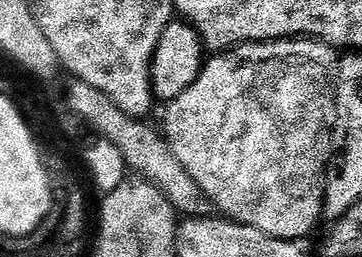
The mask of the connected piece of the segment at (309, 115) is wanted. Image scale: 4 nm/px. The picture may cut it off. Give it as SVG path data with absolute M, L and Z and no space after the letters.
M294 37L291 39L276 39L270 43L242 43L239 47L234 47L232 51L223 51L212 56L213 59L202 66L199 77L192 85L187 89L183 89L183 93L179 93L179 97L175 97L164 108L165 110L165 127L163 126L163 134L165 136L165 142L168 143L171 153L179 161L179 165L183 165L183 169L187 169L187 173L191 173L191 177L195 181L195 185L199 185L199 189L205 195L205 198L209 200L210 204L214 208L217 207L224 218L235 222L247 225L251 229L259 229L263 233L267 233L271 237L276 239L287 239L290 241L304 240L304 235L309 235L317 227L317 222L322 222L323 219L323 201L325 200L325 161L329 154L329 132L331 130L331 120L333 117L333 96L335 94L335 51L329 44L320 42L316 39L310 39L308 37Z

